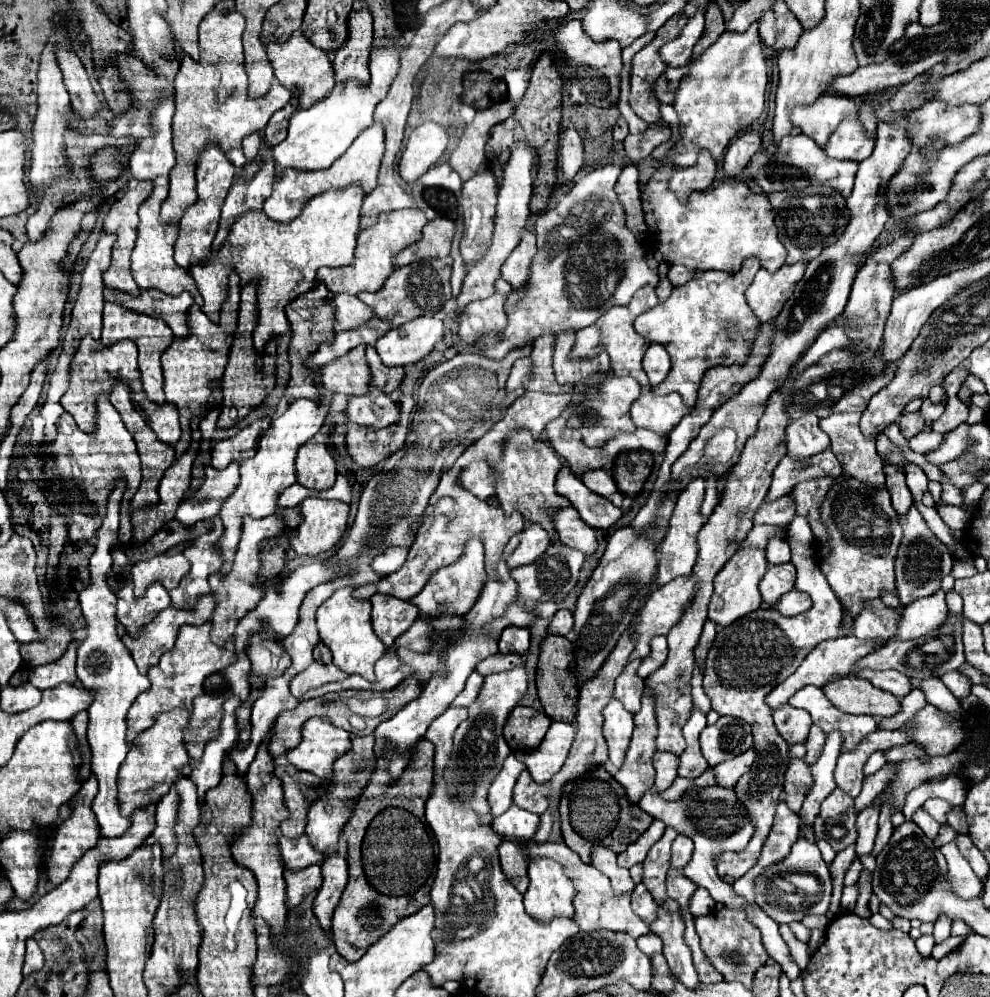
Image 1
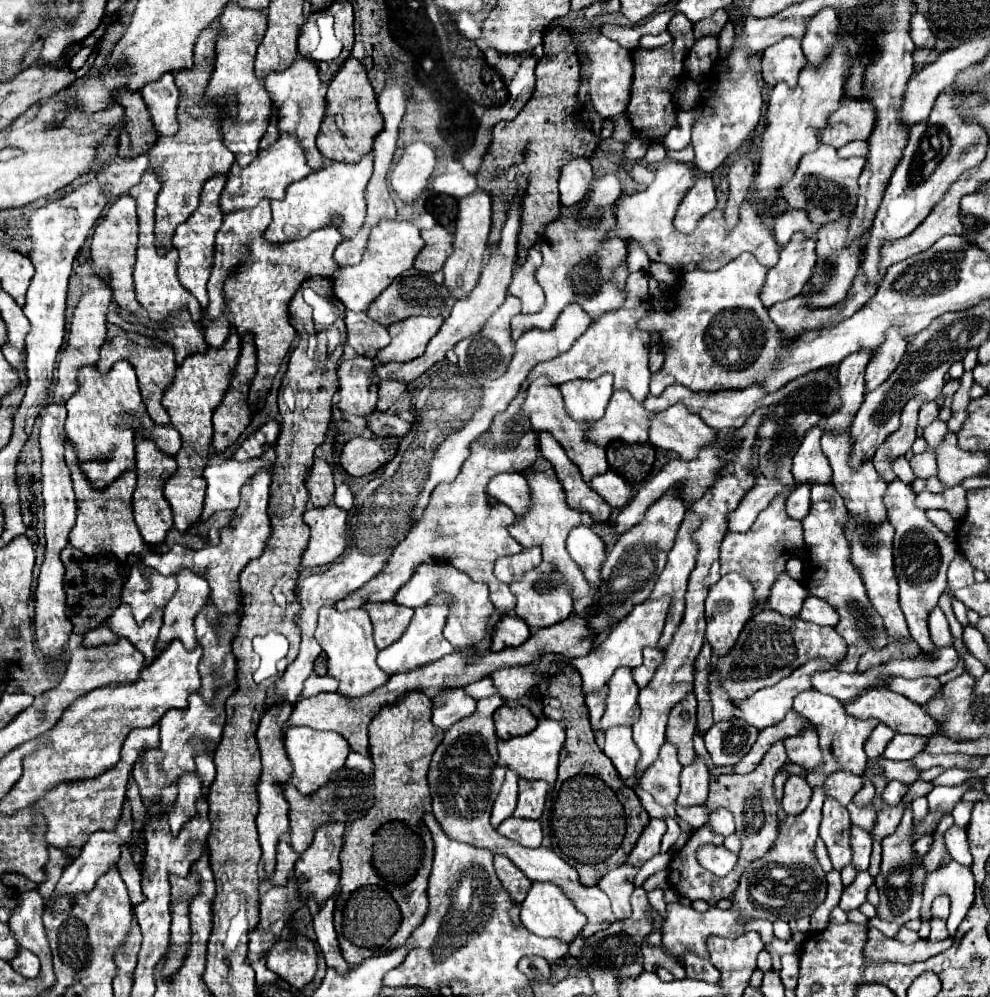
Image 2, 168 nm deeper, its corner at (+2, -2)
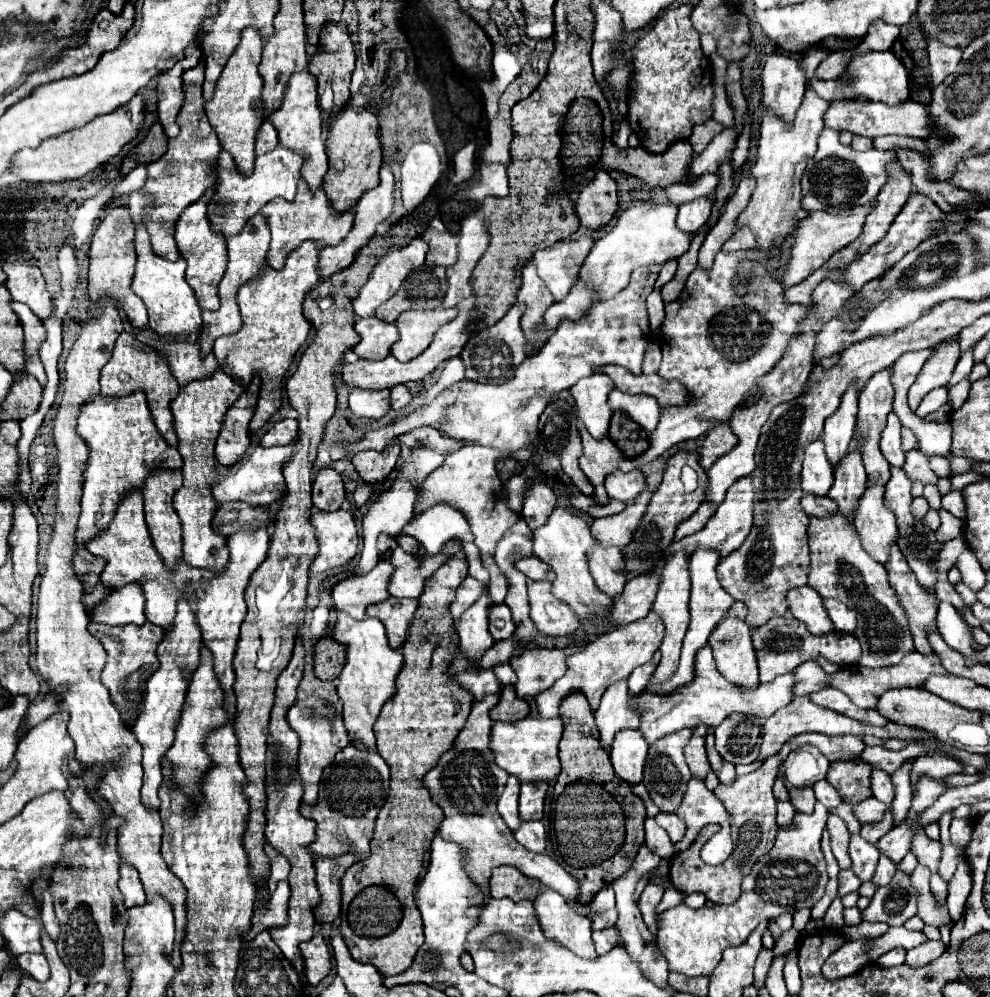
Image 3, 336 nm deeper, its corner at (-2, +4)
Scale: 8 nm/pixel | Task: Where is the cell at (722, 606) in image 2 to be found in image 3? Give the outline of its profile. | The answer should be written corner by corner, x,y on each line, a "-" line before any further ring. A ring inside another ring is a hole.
736,616
722,618
712,630
708,644
712,646
716,666
726,680
746,688
756,688
756,684
760,684
750,626
744,620

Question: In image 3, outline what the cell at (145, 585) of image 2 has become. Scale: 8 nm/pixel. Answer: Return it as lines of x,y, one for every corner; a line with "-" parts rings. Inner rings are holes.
130,582
118,590
114,590
102,604
98,604
92,614
90,622
102,622
102,624
138,624
142,626
146,622
146,598
142,592
142,586
138,582

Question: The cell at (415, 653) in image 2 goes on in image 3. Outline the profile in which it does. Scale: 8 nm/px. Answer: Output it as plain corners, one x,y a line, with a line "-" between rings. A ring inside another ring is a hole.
470,576
456,588
456,598
454,598
454,602
448,606
454,622
458,622
460,614
462,614
468,606
472,606
472,604
476,602
476,596
480,596
480,592
482,592
480,582
474,580
474,578
470,578

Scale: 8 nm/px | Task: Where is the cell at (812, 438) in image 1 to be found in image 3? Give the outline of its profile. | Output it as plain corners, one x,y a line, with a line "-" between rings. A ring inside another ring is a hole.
814,440
808,444
804,452
804,464
802,464
802,490
812,492
816,496
826,496
828,488
832,486
832,464
826,458
824,442

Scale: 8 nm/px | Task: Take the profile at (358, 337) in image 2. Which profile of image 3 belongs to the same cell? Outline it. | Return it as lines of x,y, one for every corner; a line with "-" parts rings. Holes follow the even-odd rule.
374,316
356,318
354,330
358,332
360,342
352,350
360,358
368,358
368,360
382,360
384,356
388,356
390,346
398,340
398,328

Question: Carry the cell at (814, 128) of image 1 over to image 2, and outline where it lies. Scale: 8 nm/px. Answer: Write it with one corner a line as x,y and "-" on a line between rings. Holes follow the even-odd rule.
844,96
840,108
830,114
826,128
820,134
820,142
840,148
852,140
864,140
872,134
872,122
876,122
872,106

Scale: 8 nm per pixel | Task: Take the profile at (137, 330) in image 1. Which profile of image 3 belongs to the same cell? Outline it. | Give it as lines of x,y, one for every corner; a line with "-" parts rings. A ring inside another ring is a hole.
122,332
116,340
116,346
112,350
112,358
100,372
100,386
104,396
122,396
134,390
144,390
150,412
154,416
154,422
158,424
158,430
162,432
162,438
170,446
178,446
178,436
174,432
174,420
170,412
170,402
176,398
176,392
180,392
180,386
176,378
172,376
172,370
166,362
166,358
160,352
150,352
150,350
140,350
134,346
134,338

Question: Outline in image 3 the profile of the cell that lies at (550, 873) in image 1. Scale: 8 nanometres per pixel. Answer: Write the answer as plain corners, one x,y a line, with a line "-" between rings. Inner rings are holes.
544,886
534,898
534,910
540,922
540,928
546,936
560,942
576,956
596,958
594,942
590,938
590,918
578,914
572,904
564,900
556,890

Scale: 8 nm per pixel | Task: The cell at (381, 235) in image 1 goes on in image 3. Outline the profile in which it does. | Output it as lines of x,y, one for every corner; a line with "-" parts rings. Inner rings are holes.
414,238
402,248
390,248
374,266
368,282
352,300
356,316
374,316
374,310
386,302
402,284
402,280
418,266
424,264
428,244

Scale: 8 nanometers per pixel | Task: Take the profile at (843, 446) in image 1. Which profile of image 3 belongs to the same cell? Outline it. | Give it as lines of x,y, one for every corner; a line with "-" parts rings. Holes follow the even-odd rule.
868,482
854,510
854,526
864,536
864,548
880,564
888,562
888,544
896,542
896,516
884,504
884,486

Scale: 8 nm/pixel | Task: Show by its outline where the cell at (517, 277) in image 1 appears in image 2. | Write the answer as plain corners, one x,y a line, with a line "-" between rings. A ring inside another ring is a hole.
536,244
530,248
526,262
514,268
514,276
512,276
508,294
518,296
522,300
524,314
536,314
540,312
540,306
544,306
544,292
540,290
540,284
536,282
536,276
534,276
540,264
542,264
542,254

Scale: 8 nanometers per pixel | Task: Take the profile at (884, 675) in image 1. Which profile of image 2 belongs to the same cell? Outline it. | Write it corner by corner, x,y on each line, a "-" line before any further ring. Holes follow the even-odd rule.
894,678
886,688
910,698
916,704
926,706
928,702
932,702
932,698
940,696
942,684
940,684
938,678
916,678
916,680

